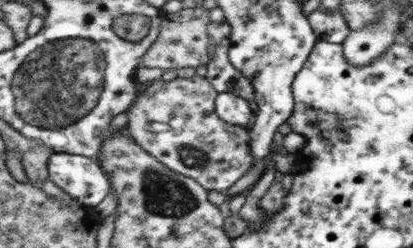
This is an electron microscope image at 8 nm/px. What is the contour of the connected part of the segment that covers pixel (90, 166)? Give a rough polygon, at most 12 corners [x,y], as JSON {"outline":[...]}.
{"outline":[[52,153],[49,181],[96,206],[112,191],[100,163]]}

